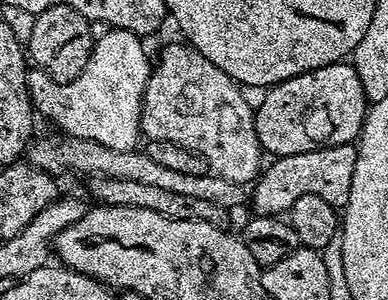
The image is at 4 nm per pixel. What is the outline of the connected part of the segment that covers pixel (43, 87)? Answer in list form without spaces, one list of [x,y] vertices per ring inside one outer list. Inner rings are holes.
[[[112,27],[104,30],[105,34],[98,36],[93,42],[91,59],[87,59],[87,67],[73,81],[60,85],[57,81],[50,81],[44,73],[37,71],[28,78],[29,97],[33,100],[33,108],[49,121],[58,125],[58,130],[64,131],[70,137],[91,139],[95,143],[103,143],[103,147],[111,147],[111,151],[131,151],[138,148],[137,137],[141,131],[141,104],[145,88],[149,82],[151,72],[151,57],[145,54],[146,42],[137,34],[126,29]]]

